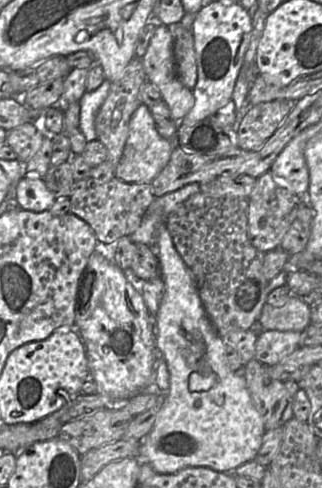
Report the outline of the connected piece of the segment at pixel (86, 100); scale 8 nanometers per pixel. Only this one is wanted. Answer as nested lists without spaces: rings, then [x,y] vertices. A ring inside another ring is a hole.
[[[104,79],[97,89],[91,92],[85,92],[79,100],[79,129],[84,134],[87,141],[97,139],[95,117],[99,108],[108,96],[110,86],[111,82]]]

